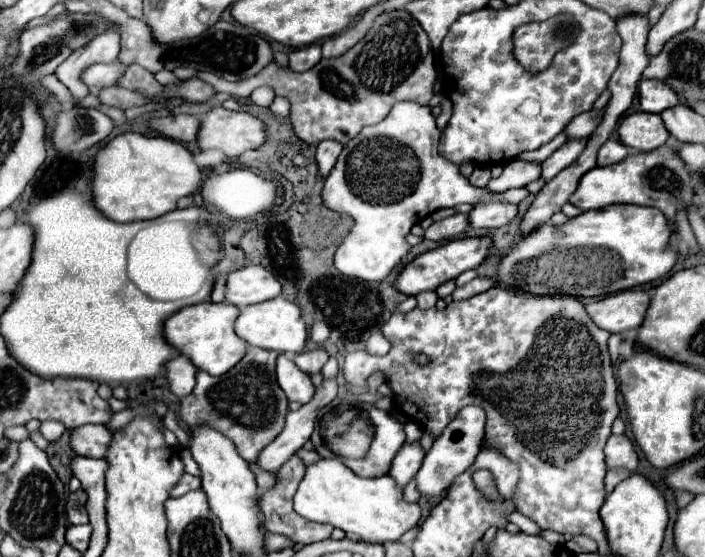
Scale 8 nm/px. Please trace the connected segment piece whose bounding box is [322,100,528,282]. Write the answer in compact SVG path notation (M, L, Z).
M404 100L404 102L396 102L396 106L392 106L390 114L382 122L378 122L376 126L366 126L356 138L352 138L352 142L344 146L322 190L324 204L330 210L336 210L340 214L344 212L354 218L354 228L350 230L350 234L344 238L344 242L338 246L334 254L334 264L344 276L354 276L354 278L368 280L368 282L378 282L378 280L388 278L388 274L402 262L402 258L412 248L406 242L410 228L440 208L454 208L464 202L468 204L478 204L478 202L518 204L528 196L526 188L514 188L514 190L496 194L496 192L490 192L488 188L472 186L468 178L460 174L458 164L440 156L438 152L440 136L442 132L436 126L436 118L430 112L430 106Z

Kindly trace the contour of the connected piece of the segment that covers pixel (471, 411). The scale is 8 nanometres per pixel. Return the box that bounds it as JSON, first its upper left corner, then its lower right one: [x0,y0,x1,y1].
[416,406,486,498]

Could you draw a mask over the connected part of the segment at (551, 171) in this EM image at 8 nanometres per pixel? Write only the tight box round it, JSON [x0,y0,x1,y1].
[542,140,586,182]

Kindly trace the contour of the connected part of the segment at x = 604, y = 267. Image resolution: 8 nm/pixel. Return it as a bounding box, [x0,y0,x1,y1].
[498,204,678,296]

